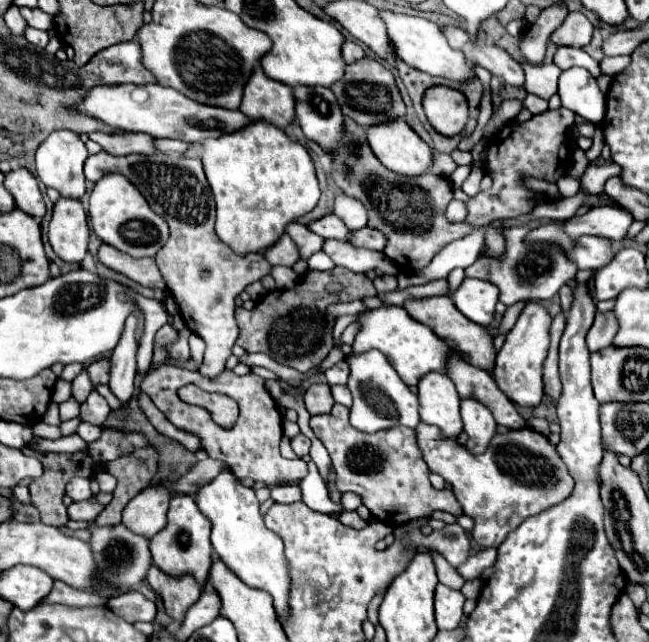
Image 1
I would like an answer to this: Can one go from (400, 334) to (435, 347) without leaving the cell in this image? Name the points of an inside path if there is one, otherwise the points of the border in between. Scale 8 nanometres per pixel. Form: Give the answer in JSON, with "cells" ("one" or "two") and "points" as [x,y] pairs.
{"cells":"one","points":[[425,340]]}

